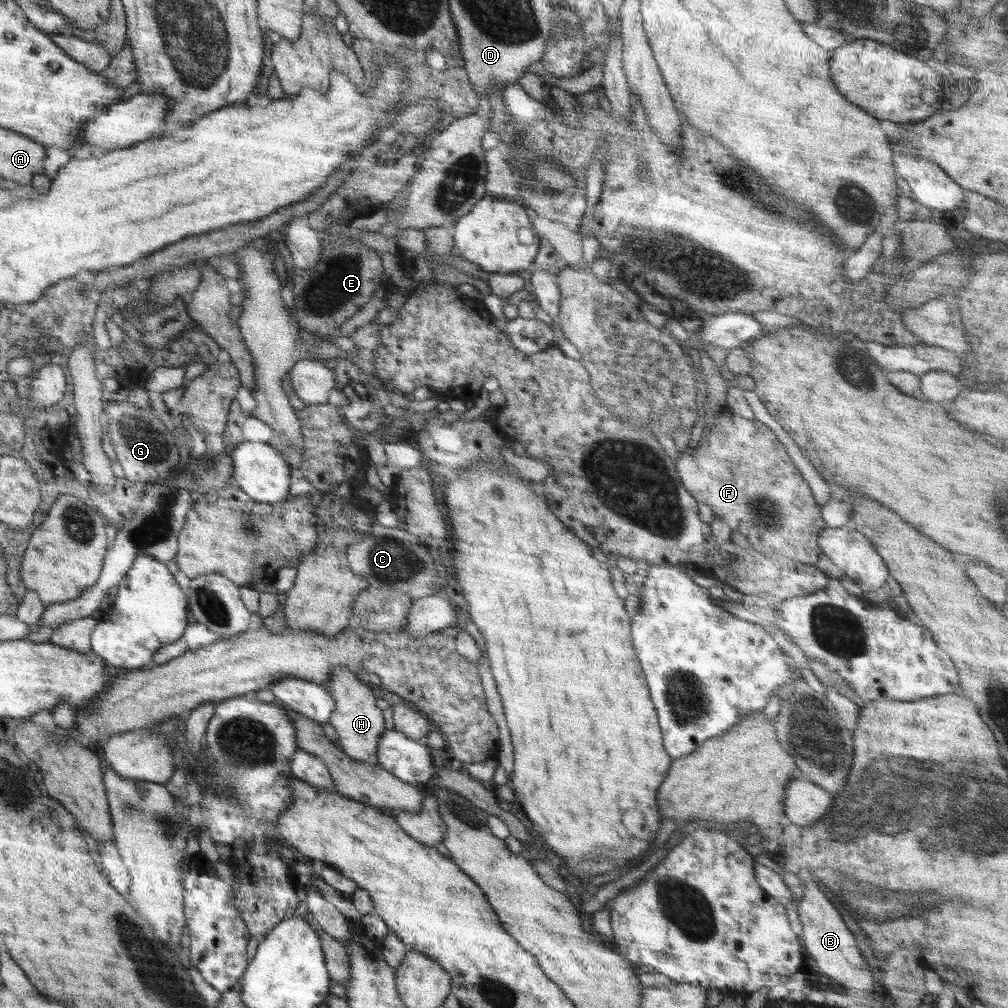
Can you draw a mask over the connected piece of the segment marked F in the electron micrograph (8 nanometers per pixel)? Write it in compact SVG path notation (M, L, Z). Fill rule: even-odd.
M726 413L720 414L709 429L707 439L703 438L694 448L686 448L675 460L675 468L684 488L698 502L712 508L716 514L733 531L740 532L748 538L750 547L762 554L782 554L787 558L813 565L822 556L818 545L818 534L827 524L821 517L821 506L816 503L808 483L800 474L792 459L788 457L784 445L770 427L758 419L738 418L736 422Z

